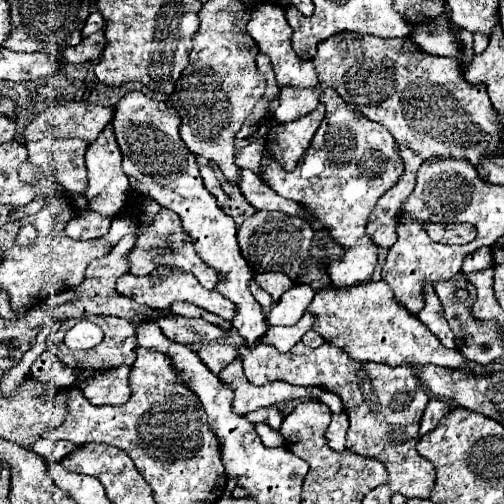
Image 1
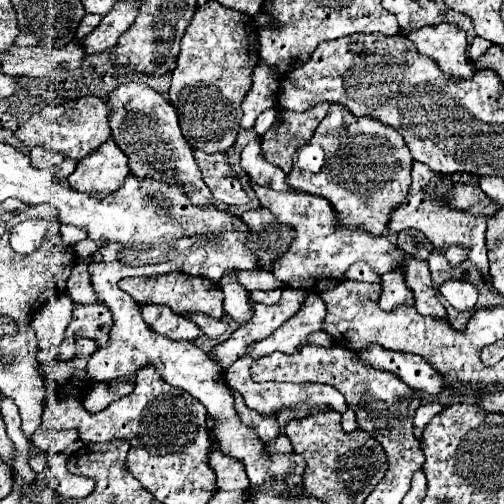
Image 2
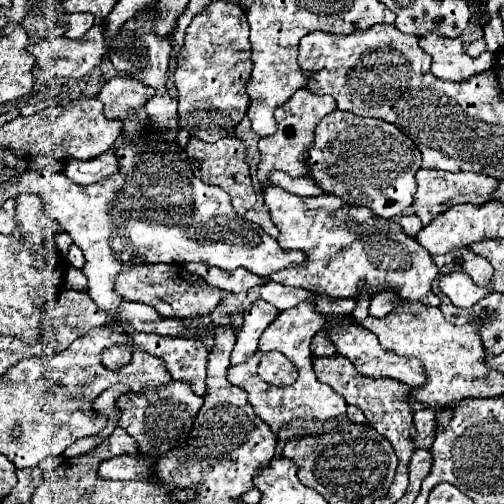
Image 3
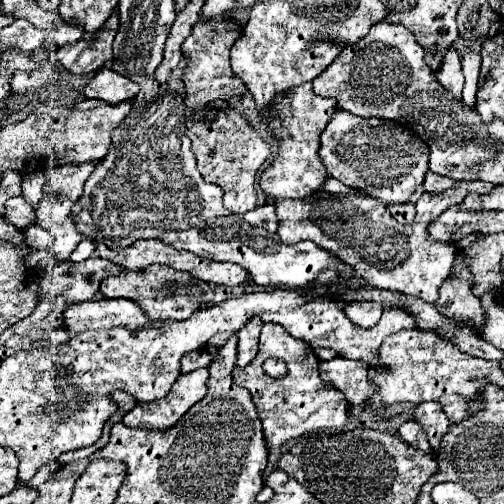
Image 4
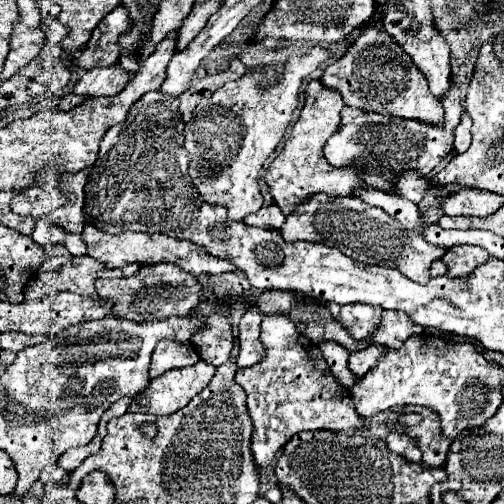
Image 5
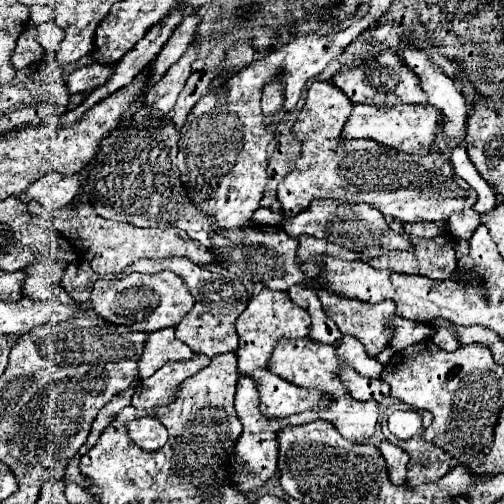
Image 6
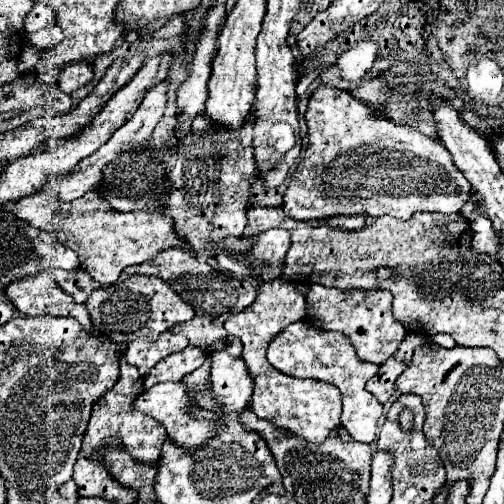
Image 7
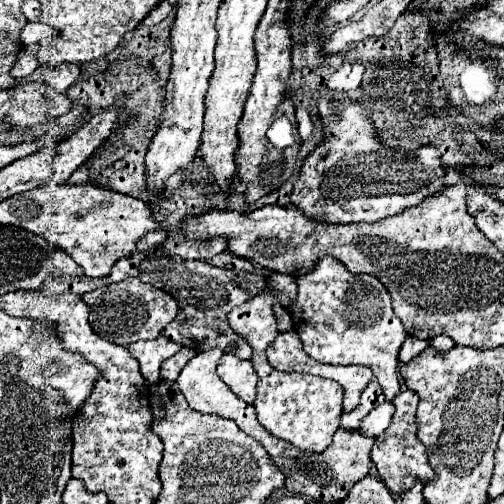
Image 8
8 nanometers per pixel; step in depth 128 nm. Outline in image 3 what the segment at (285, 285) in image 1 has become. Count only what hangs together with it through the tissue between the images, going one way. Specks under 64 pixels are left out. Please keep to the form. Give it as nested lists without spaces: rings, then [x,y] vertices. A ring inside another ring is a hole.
[[[184,264],[184,268],[188,272],[198,274],[200,278],[204,278],[210,286],[216,286],[220,290],[226,292],[244,292],[250,290],[254,286],[262,286],[266,280],[260,280],[260,276],[244,270],[244,268],[236,268],[230,272],[224,272],[220,268],[212,268],[208,264]]]

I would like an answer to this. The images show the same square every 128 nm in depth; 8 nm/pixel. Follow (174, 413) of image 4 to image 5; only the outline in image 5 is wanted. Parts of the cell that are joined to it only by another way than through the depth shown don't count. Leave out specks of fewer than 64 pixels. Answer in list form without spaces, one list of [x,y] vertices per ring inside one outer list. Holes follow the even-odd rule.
[[[202,360],[194,366],[170,370],[164,376],[154,378],[152,384],[132,400],[130,412],[170,416],[210,384],[214,370],[212,364],[204,364]]]

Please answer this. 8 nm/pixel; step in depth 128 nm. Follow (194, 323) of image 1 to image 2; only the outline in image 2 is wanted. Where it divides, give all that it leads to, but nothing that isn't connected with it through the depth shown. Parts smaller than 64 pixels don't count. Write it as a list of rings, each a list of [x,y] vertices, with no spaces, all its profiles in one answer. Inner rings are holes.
[[[146,304],[142,306],[142,316],[154,332],[168,336],[170,340],[192,340],[194,342],[198,336],[202,336],[200,328],[192,324],[190,318],[174,314],[168,306]]]

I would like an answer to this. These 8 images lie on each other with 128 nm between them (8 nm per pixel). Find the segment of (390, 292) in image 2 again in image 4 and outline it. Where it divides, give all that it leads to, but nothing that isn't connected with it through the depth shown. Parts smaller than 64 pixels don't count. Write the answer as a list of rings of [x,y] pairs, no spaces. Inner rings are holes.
[[[352,302],[344,306],[344,312],[354,324],[362,328],[372,328],[380,320],[384,308],[378,302]]]

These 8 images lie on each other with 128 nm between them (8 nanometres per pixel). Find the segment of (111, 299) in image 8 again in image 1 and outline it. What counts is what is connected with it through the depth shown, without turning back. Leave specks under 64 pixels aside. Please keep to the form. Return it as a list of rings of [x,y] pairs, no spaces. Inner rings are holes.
[[[172,272],[170,276],[158,280],[156,276],[134,276],[134,274],[124,274],[120,280],[118,280],[118,292],[122,296],[128,296],[128,298],[134,298],[138,304],[146,304],[148,308],[154,308],[154,310],[166,310],[170,308],[172,302],[190,302],[194,306],[200,306],[224,320],[232,320],[234,312],[236,312],[236,304],[232,304],[232,300],[220,296],[220,292],[214,292],[214,290],[206,290],[200,286],[200,282],[196,280],[194,274],[188,274],[188,272]]]

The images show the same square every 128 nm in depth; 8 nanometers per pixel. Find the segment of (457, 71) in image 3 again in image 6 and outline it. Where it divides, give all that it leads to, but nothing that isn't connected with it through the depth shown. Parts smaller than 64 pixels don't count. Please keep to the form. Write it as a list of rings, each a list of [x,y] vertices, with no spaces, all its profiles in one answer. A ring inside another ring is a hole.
[[[356,104],[348,116],[348,122],[344,124],[344,130],[340,134],[340,140],[358,140],[358,138],[370,138],[378,144],[384,144],[388,148],[396,148],[408,154],[424,154],[432,150],[432,144],[436,136],[440,134],[440,110],[432,106],[410,106],[402,104],[396,108],[376,108],[376,106],[364,106]]]

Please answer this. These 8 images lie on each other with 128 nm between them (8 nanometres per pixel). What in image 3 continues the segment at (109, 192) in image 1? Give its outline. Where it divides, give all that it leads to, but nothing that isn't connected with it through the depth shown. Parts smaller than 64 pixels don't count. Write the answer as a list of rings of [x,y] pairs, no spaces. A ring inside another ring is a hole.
[[[108,148],[104,154],[92,160],[68,160],[64,166],[64,174],[78,186],[100,182],[112,176],[116,170],[118,170],[118,158],[114,148]]]

